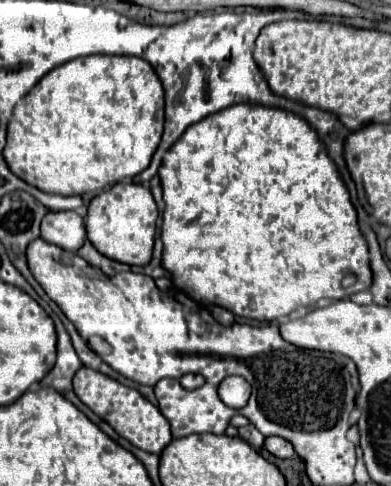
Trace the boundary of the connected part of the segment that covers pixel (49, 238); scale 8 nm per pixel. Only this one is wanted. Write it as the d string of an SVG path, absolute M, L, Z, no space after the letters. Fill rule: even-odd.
M47 212L41 220L41 238L49 244L77 252L83 246L83 218L77 212Z

